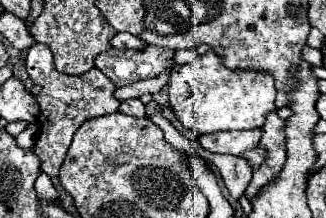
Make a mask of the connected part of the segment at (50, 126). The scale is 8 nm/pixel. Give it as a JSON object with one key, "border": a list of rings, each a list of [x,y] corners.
{"border":[[[34,44],[34,48],[28,50],[26,72],[34,84],[42,86],[40,94],[36,96],[40,114],[38,114],[38,138],[32,150],[40,158],[40,168],[48,176],[58,176],[60,162],[64,160],[78,126],[92,116],[102,116],[118,110],[118,100],[114,98],[116,88],[112,80],[108,80],[98,68],[92,68],[82,76],[68,76],[58,72],[52,64],[50,48],[46,48],[44,44]]]}

